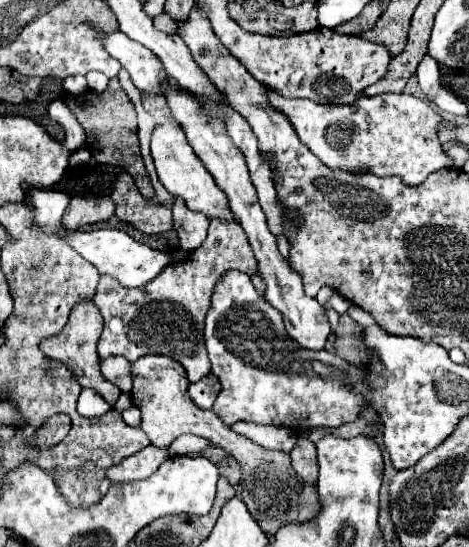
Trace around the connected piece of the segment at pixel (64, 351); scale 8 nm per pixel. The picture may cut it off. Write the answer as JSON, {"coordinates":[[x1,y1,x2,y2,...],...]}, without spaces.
{"coordinates":[[87,302,87,304,77,304,73,310,71,310,71,316,69,316,69,322,65,324,63,332,59,332,59,336,55,336,55,340,45,340,43,342,43,352,53,358,53,360,59,360,63,364,67,364,67,368,71,370,71,374,75,376,75,380,81,384,81,386,87,386,87,388,93,388,97,390,107,404,115,406,117,398,119,398,119,388,115,388,111,382,107,382,101,372,99,372,99,354,97,354,97,340,101,336,101,328,103,328,103,318,101,318,101,312,99,308,93,304,93,302]]}

